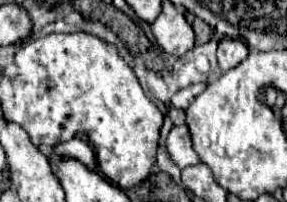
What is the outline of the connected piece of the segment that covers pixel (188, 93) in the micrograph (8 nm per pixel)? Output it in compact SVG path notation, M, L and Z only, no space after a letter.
M199 82L199 84L191 84L183 90L179 90L175 96L172 97L172 106L175 108L189 108L189 104L195 100L195 96L199 96L203 90L205 90L205 82Z

